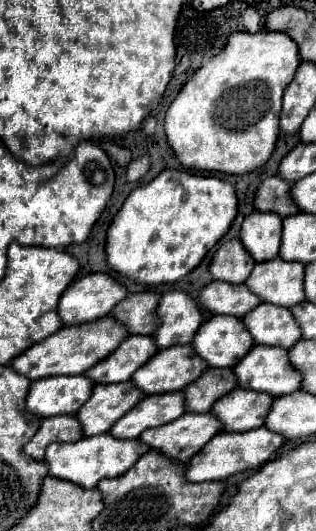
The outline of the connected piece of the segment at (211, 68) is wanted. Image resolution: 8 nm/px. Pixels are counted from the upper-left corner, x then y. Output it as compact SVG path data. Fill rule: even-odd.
M276 31L232 33L226 47L182 85L166 111L166 141L180 165L224 175L244 175L262 167L280 133L282 91L298 65L298 47L288 35Z

